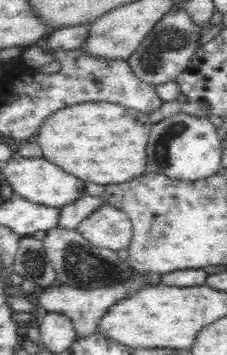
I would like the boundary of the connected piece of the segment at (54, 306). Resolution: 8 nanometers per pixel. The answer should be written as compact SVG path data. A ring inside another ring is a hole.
M141 273L134 275L125 283L104 288L80 288L74 285L60 284L59 286L46 286L46 288L36 288L38 308L43 312L57 312L68 316L76 334L77 339L84 339L96 333L98 321L106 315L106 310L128 296L130 292L136 292L144 284L160 283L160 275L156 273ZM143 276L143 277L142 277Z

